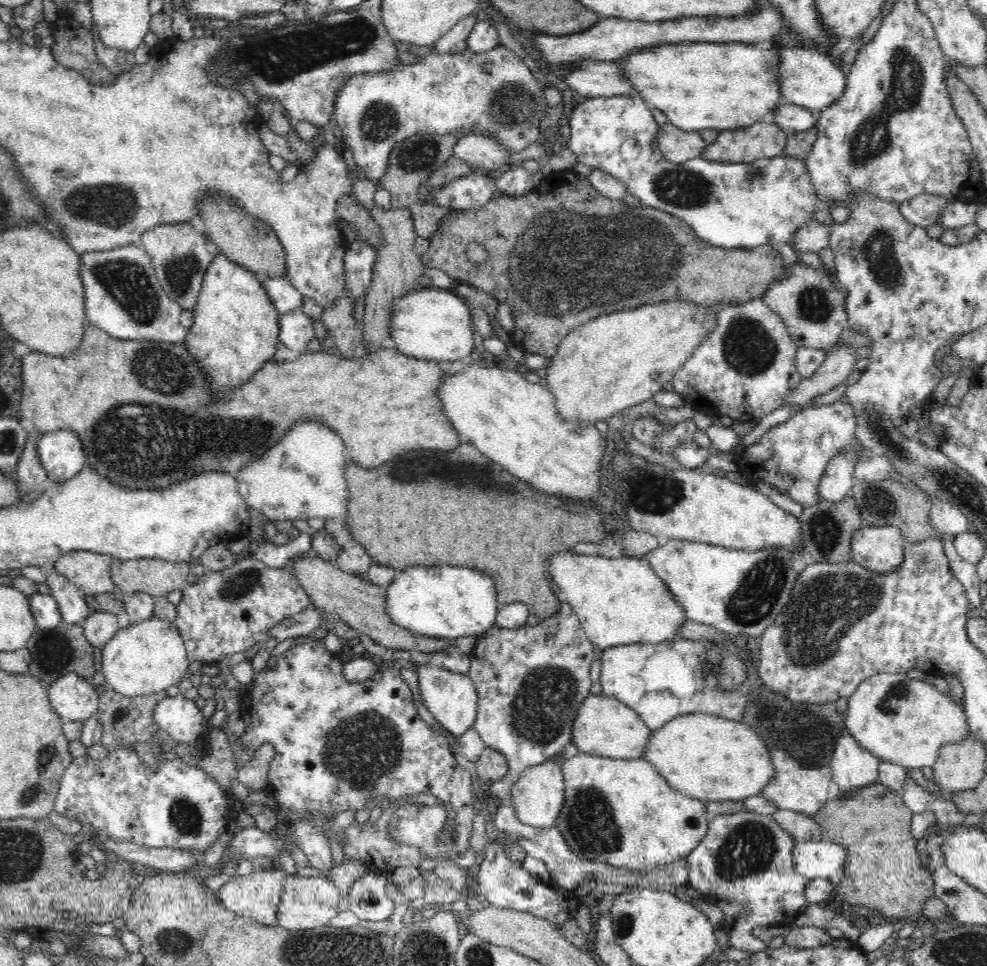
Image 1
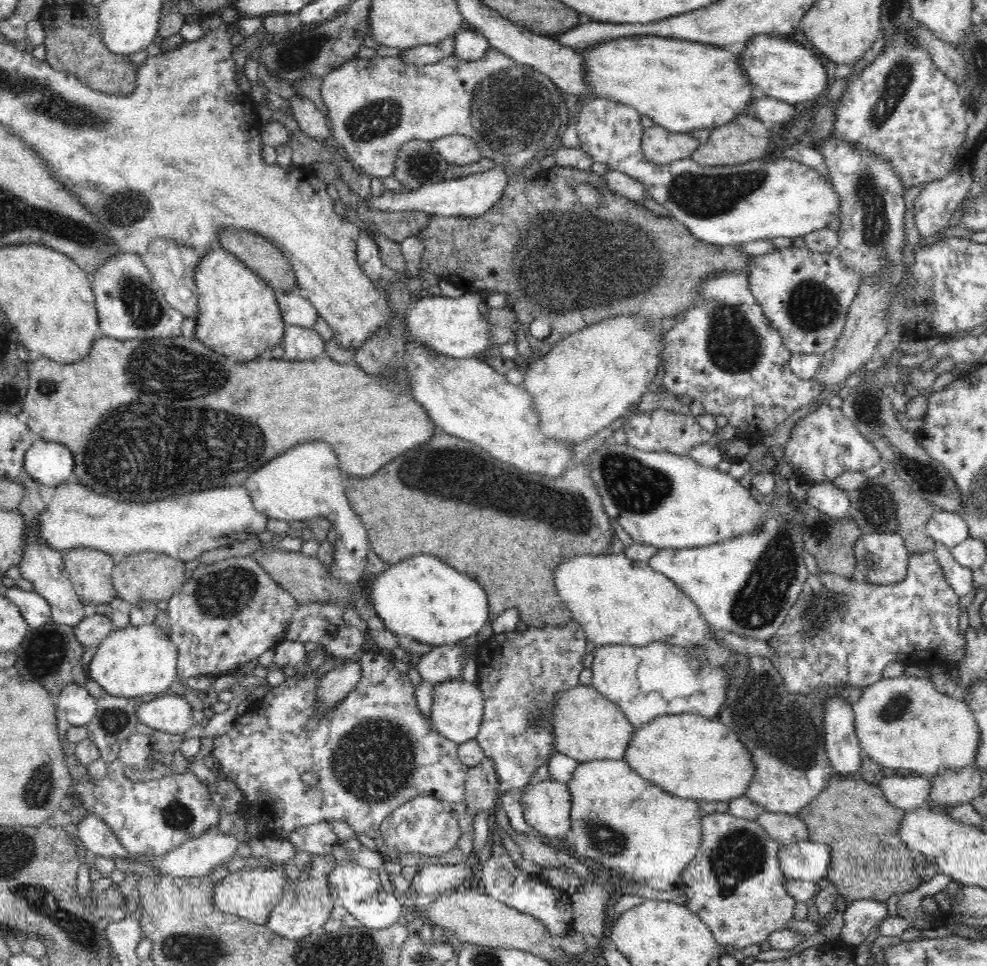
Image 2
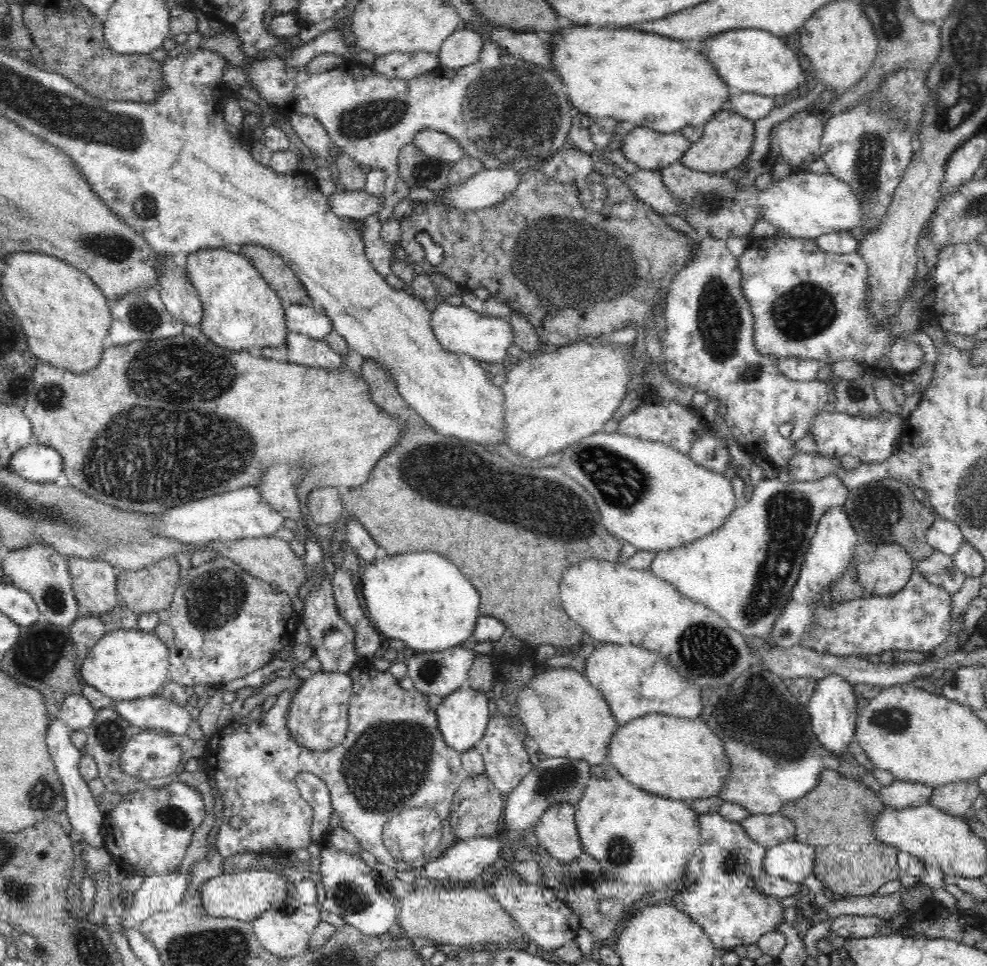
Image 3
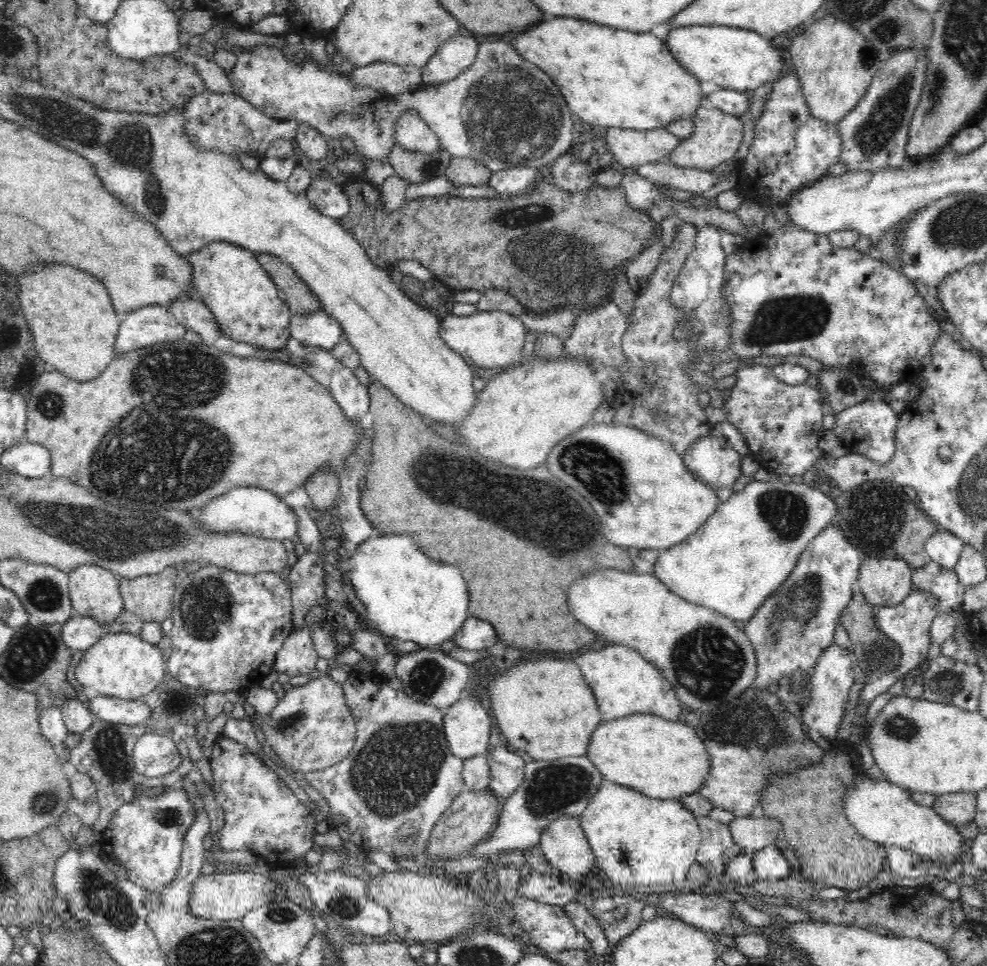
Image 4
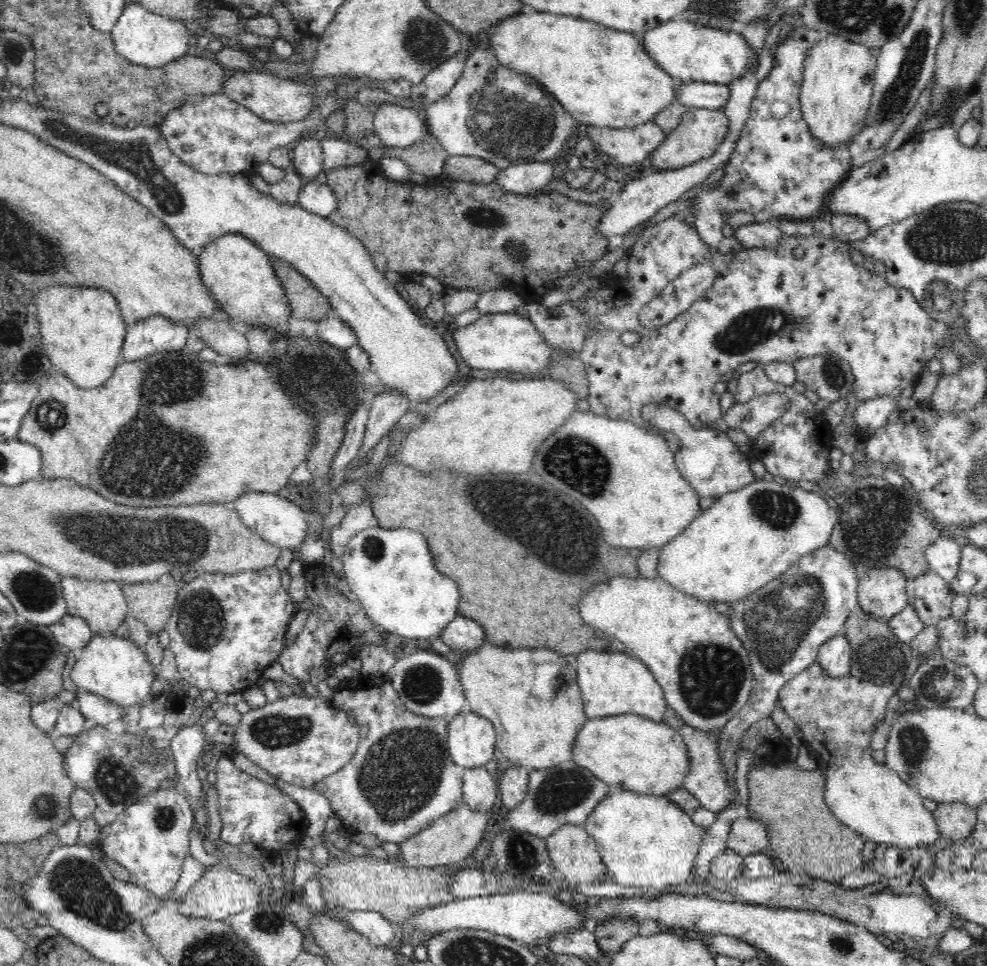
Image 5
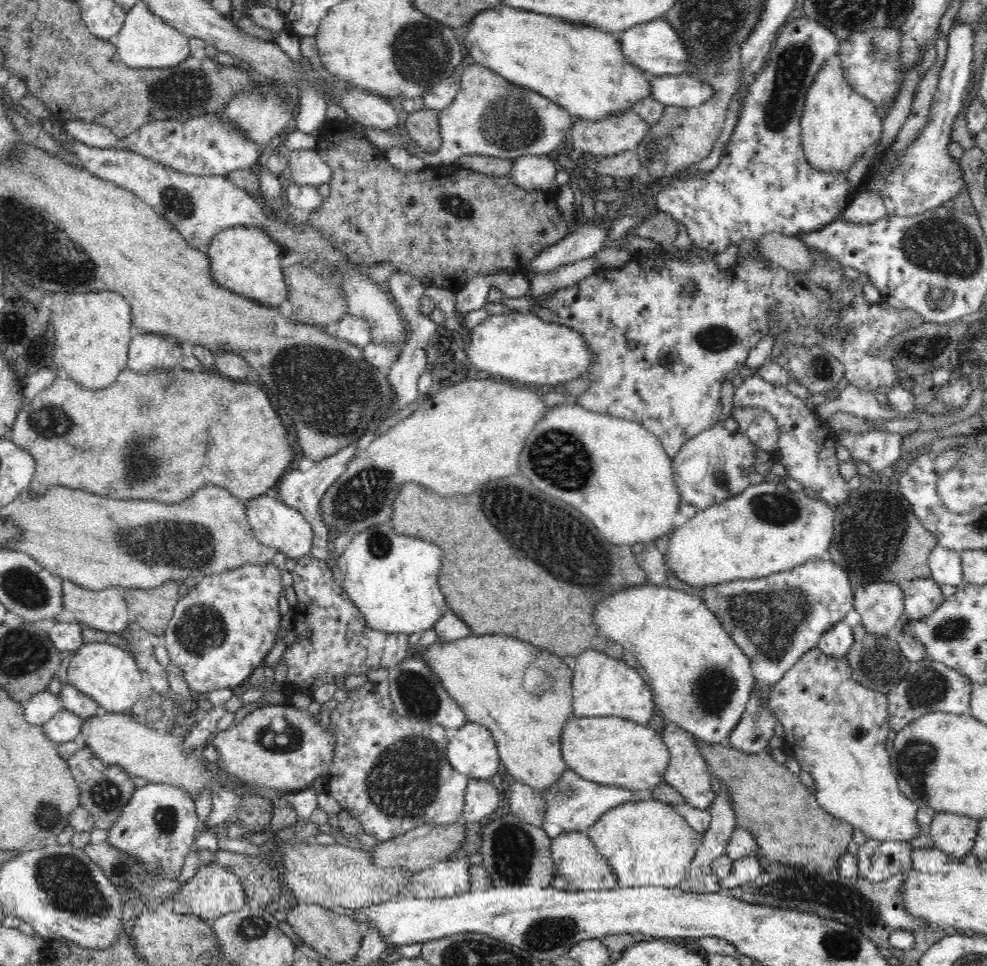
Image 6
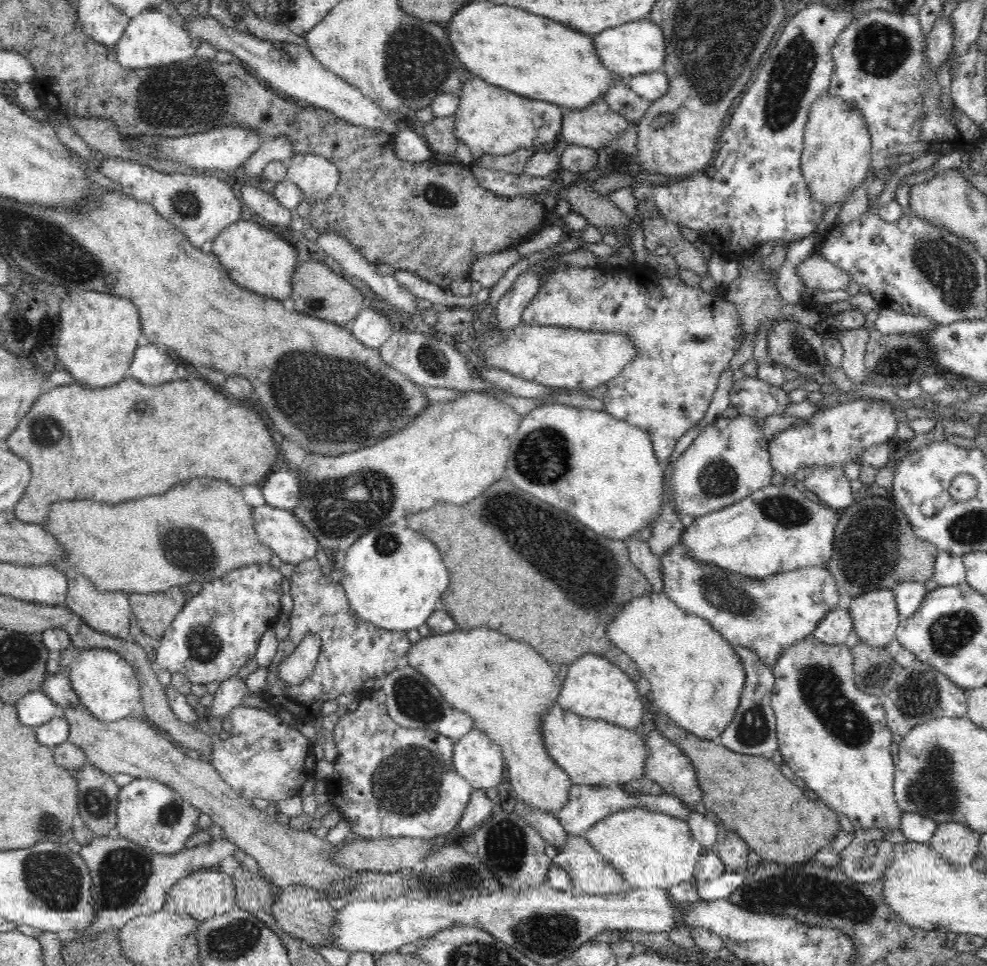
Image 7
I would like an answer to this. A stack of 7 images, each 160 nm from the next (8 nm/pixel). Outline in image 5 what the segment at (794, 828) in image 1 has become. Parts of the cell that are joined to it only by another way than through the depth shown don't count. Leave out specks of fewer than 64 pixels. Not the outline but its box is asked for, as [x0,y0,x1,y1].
[727,814,768,857]

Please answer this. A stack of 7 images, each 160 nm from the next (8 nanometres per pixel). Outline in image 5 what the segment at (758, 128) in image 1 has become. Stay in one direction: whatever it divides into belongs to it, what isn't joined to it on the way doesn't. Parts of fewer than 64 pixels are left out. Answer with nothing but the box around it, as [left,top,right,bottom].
[649,109,728,171]

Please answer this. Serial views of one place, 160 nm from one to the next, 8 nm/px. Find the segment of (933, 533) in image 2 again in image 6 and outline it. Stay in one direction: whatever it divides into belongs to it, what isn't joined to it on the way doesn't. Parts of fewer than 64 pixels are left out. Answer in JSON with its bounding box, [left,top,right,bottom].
[929,545,963,586]

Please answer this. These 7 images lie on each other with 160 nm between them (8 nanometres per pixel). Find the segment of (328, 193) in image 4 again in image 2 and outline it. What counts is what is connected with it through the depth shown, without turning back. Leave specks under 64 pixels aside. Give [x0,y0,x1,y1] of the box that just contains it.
[362,166,511,217]

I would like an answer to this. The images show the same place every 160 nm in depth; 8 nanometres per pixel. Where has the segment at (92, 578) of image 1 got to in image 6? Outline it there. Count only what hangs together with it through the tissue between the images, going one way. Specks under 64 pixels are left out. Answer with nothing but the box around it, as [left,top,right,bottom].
[63,580,130,634]

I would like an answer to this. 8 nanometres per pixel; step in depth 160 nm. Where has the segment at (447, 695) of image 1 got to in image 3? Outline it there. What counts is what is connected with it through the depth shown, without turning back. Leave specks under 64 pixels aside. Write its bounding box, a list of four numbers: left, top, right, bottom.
[435,687,492,754]

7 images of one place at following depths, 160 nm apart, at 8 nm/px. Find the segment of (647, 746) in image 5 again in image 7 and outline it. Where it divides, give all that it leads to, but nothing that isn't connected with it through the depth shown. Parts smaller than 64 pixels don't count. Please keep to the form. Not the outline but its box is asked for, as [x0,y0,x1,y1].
[540,702,648,787]

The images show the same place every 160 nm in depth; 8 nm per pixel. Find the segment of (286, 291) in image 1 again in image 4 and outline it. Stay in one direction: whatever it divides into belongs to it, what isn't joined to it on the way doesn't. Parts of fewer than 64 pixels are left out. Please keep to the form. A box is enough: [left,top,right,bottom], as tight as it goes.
[290,310,343,351]

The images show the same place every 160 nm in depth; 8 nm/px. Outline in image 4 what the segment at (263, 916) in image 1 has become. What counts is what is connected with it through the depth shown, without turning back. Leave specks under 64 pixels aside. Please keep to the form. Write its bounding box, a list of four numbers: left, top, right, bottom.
[188,870,275,921]

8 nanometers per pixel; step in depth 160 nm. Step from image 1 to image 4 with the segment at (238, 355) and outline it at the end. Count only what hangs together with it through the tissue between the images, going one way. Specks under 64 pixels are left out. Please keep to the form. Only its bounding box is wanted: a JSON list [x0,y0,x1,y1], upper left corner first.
[187,241,291,351]

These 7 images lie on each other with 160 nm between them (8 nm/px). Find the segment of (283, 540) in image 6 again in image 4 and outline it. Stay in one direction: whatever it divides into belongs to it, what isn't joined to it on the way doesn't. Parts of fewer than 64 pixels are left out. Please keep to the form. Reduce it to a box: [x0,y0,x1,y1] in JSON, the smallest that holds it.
[202,487,298,541]

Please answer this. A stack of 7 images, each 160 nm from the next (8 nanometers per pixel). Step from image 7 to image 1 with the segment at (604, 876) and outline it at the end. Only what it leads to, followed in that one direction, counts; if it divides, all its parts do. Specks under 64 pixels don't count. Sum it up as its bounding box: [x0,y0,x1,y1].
[511,760,565,828]

